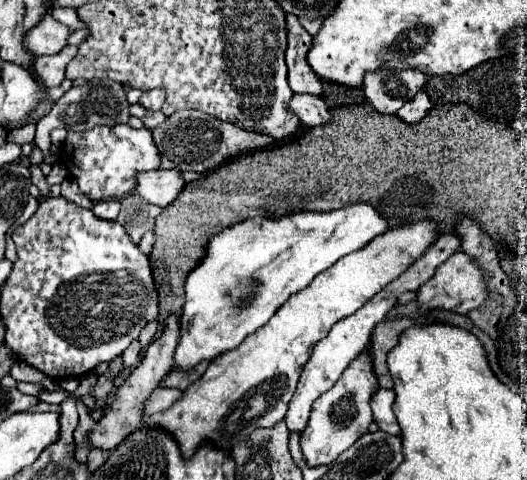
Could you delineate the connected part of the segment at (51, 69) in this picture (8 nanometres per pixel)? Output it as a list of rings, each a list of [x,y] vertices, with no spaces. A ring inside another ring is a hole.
[[[66,46],[62,52],[58,52],[54,56],[38,56],[36,58],[36,66],[34,68],[44,78],[44,84],[48,88],[62,84],[66,66],[76,56],[76,52],[78,52],[78,46]]]

